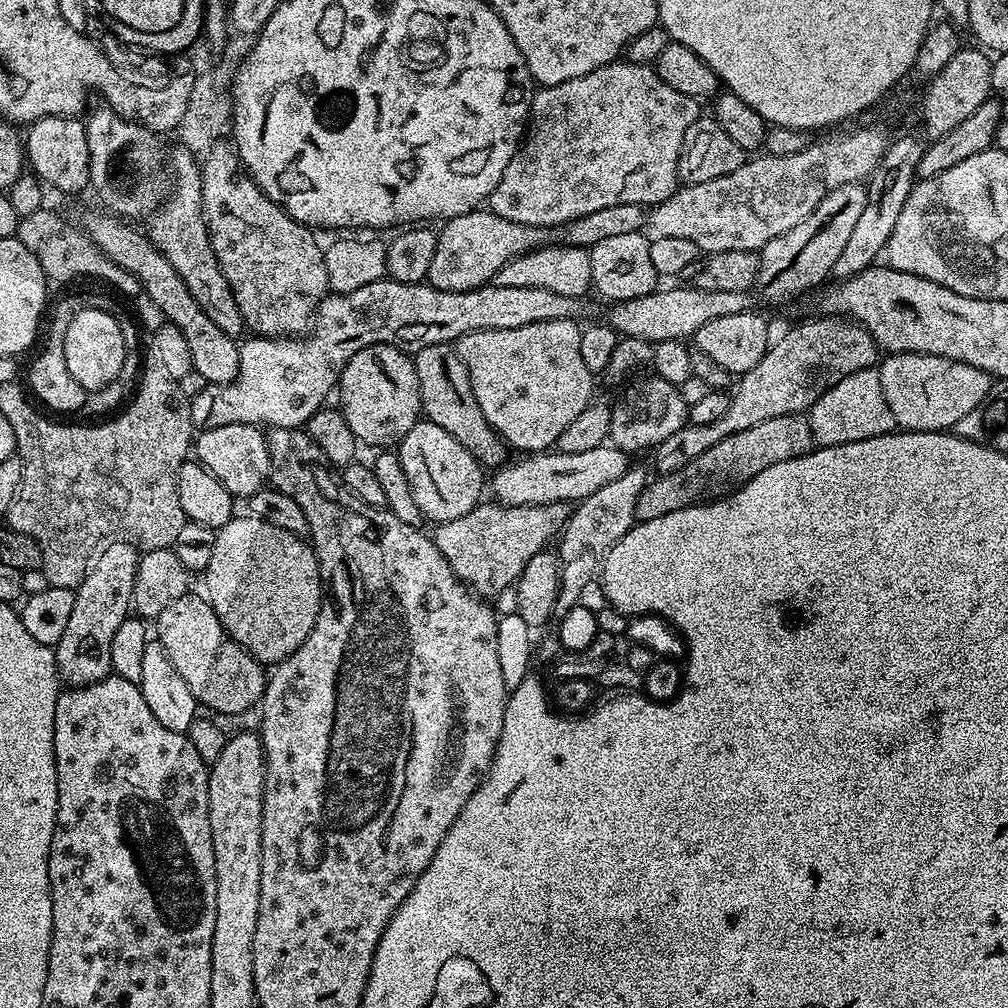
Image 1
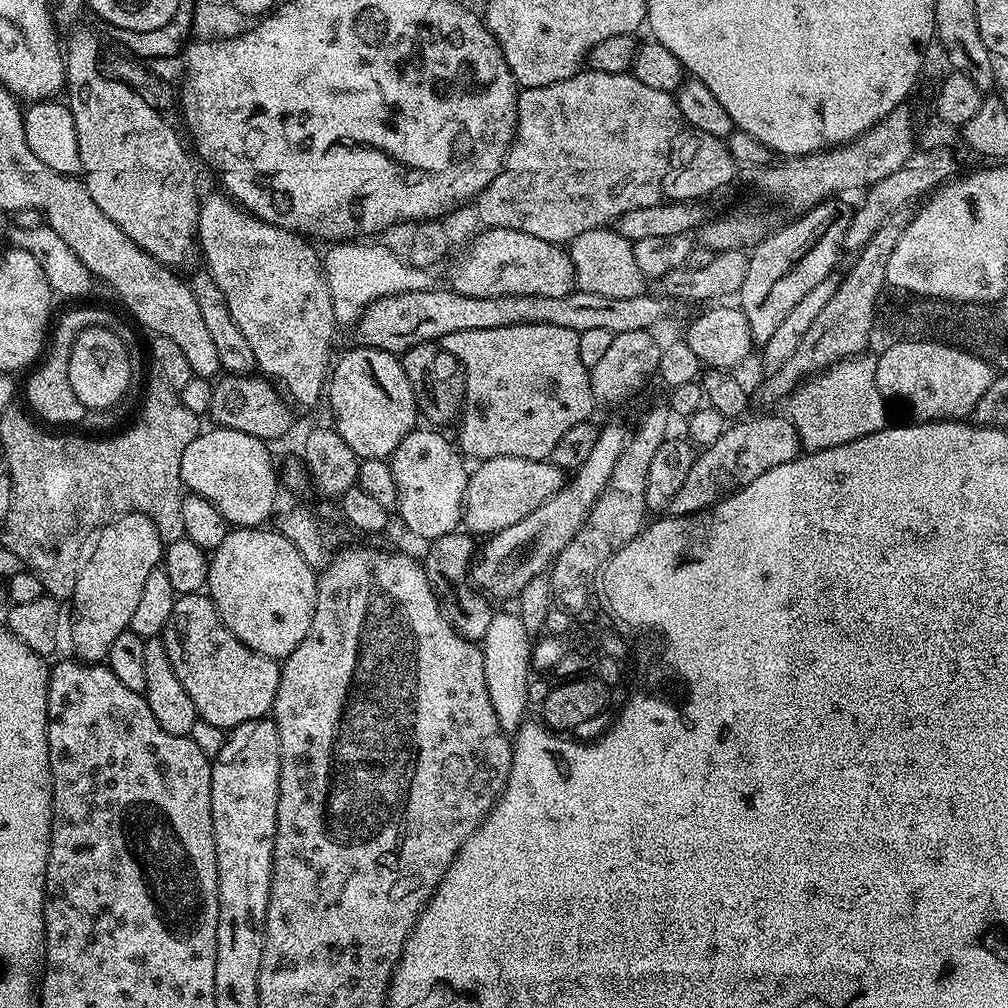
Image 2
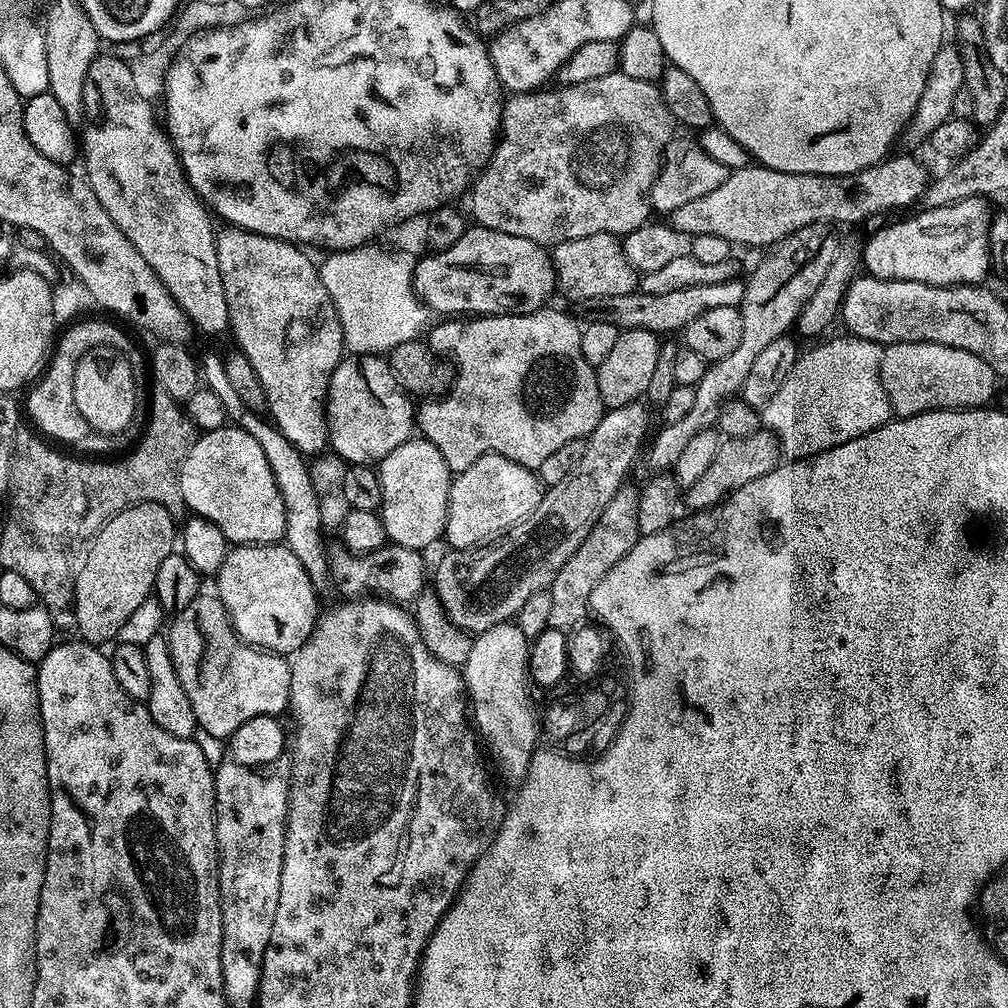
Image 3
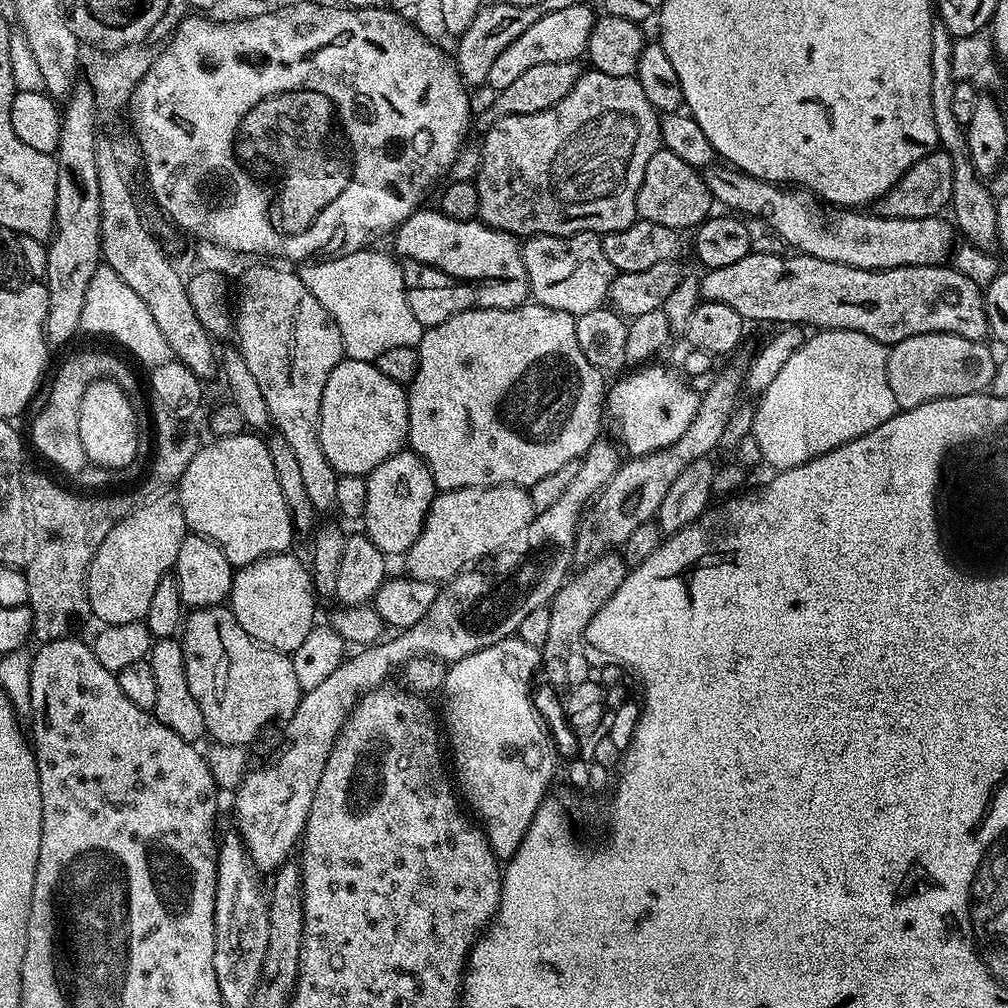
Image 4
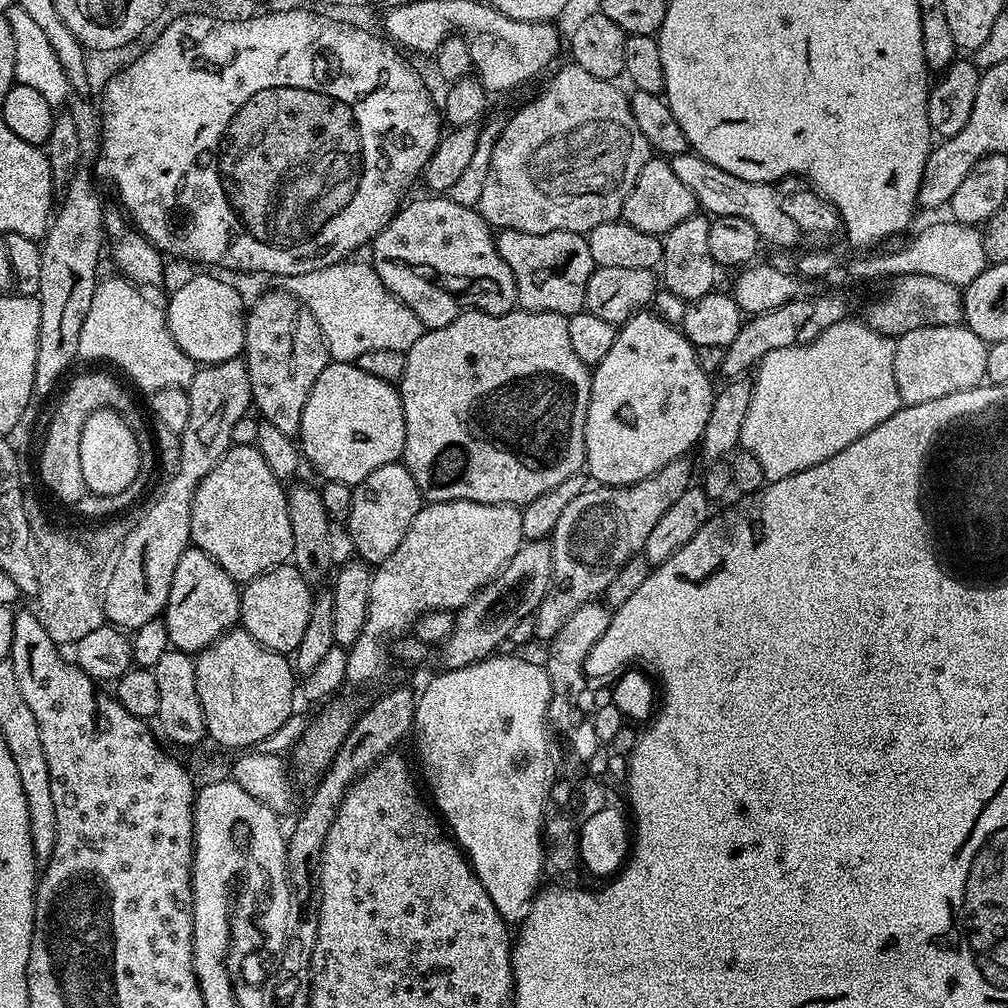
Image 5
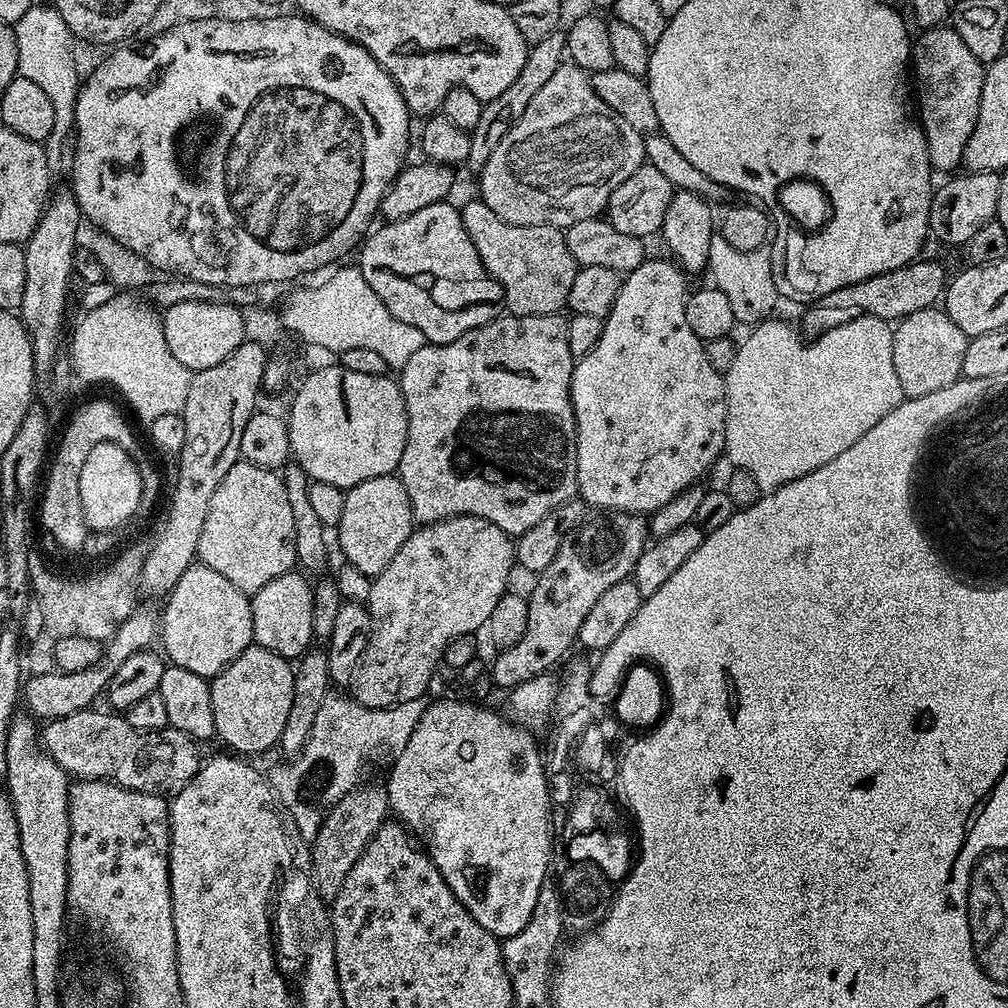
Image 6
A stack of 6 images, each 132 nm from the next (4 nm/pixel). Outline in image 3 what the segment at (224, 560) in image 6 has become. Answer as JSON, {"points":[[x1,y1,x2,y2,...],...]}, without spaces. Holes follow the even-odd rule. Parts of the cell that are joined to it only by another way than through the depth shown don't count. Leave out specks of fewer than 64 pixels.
{"points":[[225,426,218,430,200,432,193,439,184,460,180,464,180,493,185,509,189,513,206,518,222,530,229,545,279,544,284,539,286,510,283,508,282,494,275,485,266,455,257,439,237,426]]}

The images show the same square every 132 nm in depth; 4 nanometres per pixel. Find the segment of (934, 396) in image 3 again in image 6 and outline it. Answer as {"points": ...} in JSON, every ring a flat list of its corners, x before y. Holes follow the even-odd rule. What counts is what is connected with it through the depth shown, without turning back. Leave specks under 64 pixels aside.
{"points":[[939,307,918,310,918,314,910,314,895,325,892,341,894,342,894,371,898,373,898,382,902,386,905,397,934,394,934,390,942,390,950,386,962,376,962,358,966,354,969,337,965,336,958,326]]}

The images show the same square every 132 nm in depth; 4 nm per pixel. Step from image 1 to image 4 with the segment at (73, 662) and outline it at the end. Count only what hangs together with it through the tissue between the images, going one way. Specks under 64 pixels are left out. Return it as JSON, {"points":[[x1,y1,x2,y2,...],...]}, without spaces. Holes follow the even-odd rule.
{"points":[[165,494,154,498,149,504,141,504,126,518,118,521,110,530,110,534,102,538,88,567,86,587,91,615,96,615,101,625,144,620,150,610,150,602,154,599,158,582,175,569,178,550,182,550,182,542,187,535,188,524,182,514,180,497,176,494]]}

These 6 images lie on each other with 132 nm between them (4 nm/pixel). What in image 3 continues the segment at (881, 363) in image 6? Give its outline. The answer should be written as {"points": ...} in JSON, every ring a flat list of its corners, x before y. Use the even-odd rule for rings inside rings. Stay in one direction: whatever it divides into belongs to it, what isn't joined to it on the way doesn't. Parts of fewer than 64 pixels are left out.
{"points":[[844,334,841,340,828,340,797,359,786,382,782,382,782,390,778,390,778,394,774,394,774,398,770,398,770,402,759,409,763,427,772,433,785,461,817,456,834,446,842,446,842,442,864,436,893,419,888,395,880,381,880,359,883,353,884,348,872,340]]}

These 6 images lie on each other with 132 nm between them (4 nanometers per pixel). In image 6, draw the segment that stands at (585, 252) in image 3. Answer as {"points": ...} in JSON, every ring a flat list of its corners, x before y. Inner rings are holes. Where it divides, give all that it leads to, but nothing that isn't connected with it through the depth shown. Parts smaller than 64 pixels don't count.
{"points":[[473,198,468,205,460,208,460,217,462,218,462,226,466,226,466,234,470,234,470,242,474,242,474,250,478,250,478,258,482,258,482,266,489,274,499,282,504,291,502,301,503,307,507,309,513,316,551,316,561,311,568,303,568,295,570,294,570,286,574,286,574,278,578,271,576,259,570,254,570,250,566,246,566,238,564,232,559,228,550,226,522,226,521,224,511,224,502,218,498,218,498,214,494,214,494,210,490,210,490,206,486,206,486,202,479,198]]}

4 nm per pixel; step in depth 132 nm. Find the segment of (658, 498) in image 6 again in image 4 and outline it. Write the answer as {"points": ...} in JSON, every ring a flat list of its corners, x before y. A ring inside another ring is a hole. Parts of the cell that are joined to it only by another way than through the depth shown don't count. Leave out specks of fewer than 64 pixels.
{"points":[[656,363,641,367,641,372,618,381,606,392,607,419,620,427,619,443,622,448,624,443,623,451,628,451,627,455,632,458,649,456,678,442,678,438,686,434,690,422,694,422,694,414,700,405,698,392,688,385,691,383,677,369,676,373,674,369]]}

